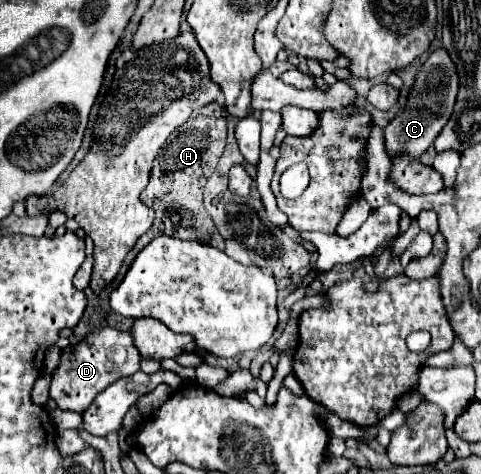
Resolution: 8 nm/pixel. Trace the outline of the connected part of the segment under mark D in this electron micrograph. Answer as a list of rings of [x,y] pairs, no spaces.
[[[100,328],[88,334],[78,346],[68,346],[62,352],[62,362],[54,370],[54,380],[50,386],[50,398],[62,410],[84,412],[92,400],[112,382],[132,376],[140,370],[140,356],[130,340],[128,332],[120,332],[116,328]]]

